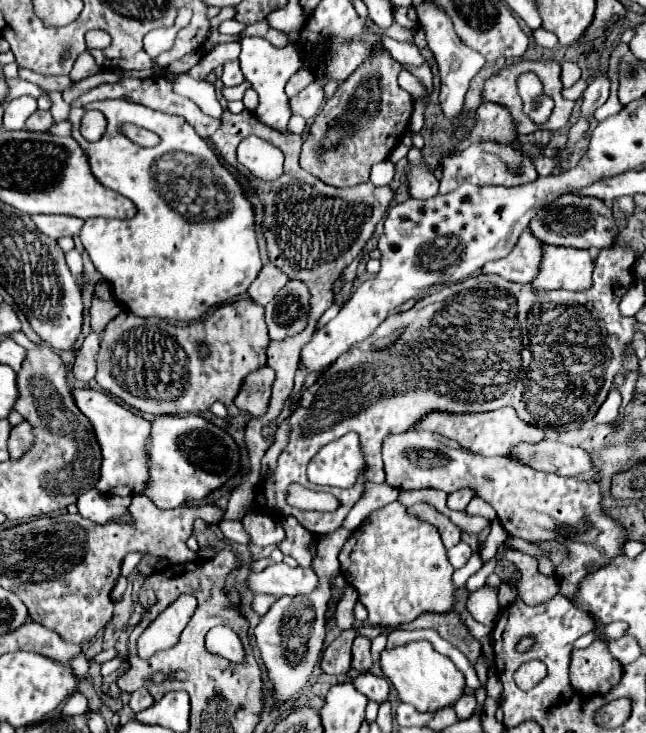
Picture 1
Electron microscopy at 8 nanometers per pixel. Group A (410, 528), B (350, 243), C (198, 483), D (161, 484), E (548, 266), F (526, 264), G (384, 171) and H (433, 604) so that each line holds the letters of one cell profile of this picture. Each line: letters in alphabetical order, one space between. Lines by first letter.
A H
B
C D
E
F
G

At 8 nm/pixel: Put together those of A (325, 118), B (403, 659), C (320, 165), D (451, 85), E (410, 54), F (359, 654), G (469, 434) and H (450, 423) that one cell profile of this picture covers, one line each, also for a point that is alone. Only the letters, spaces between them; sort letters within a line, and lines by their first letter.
A C
B
D
E
F
G H

